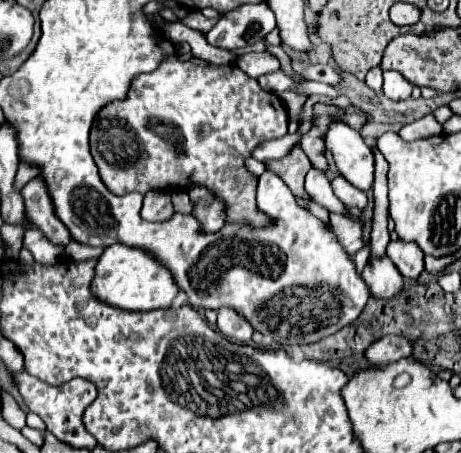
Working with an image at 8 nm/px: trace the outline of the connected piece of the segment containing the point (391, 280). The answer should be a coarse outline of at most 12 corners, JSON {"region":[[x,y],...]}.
{"region":[[388,256],[370,258],[362,272],[370,296],[394,298],[404,278]]}

